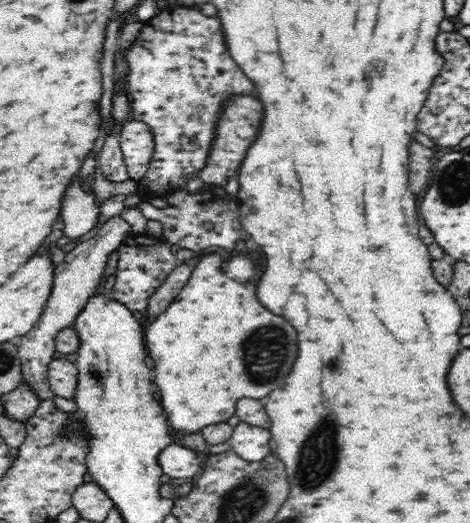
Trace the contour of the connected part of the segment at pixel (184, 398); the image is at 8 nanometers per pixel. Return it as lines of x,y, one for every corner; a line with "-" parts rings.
260,246
255,247
254,252
258,253
256,259
252,257
252,261
257,261
256,271
245,284
229,280
223,274
225,260
220,253
205,255
169,308
159,314
154,322
144,323
146,351
155,360
154,384
159,386
160,404
167,412
171,428
181,434
199,433
212,424
234,422
238,400
259,400
267,396
291,372
297,356
297,332
285,318
271,314
259,304
255,296
256,283
265,271
267,262

